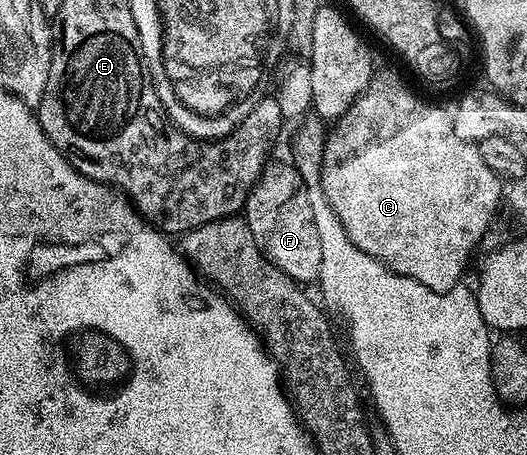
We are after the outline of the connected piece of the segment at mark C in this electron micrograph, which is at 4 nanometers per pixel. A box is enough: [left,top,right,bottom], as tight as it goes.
[320,73,502,294]

